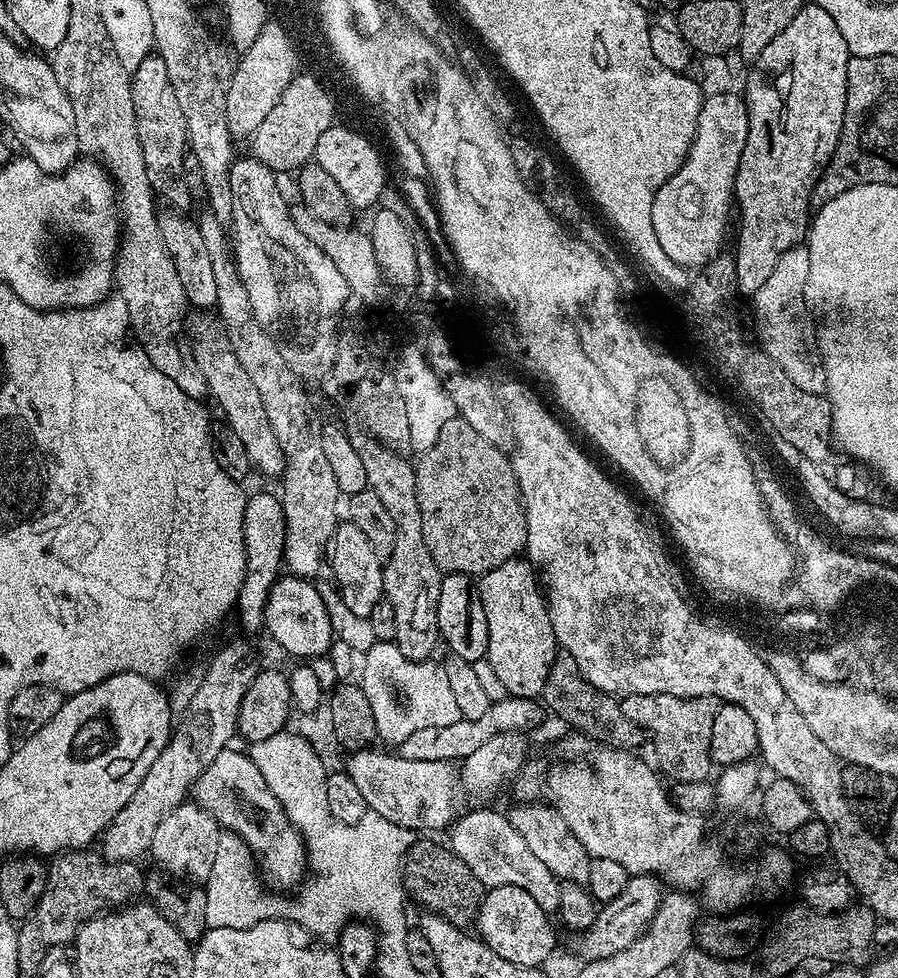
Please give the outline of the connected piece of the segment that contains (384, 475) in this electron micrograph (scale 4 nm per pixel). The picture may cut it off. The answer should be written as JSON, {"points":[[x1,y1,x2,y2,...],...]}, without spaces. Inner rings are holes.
{"points":[[363,426,347,429,350,446,362,457,366,469,368,487,378,494,382,506,394,521,394,554,383,561,384,595,383,599,394,606,396,639,395,651,407,660,426,660,433,655,440,640,438,630,438,590,442,573,439,566,430,558,426,550,426,538,422,535,422,513,418,510,416,493,416,470,413,461,403,452,390,450]]}

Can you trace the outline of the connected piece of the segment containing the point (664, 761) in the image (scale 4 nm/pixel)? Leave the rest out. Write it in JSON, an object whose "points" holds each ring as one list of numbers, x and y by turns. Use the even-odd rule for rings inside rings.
{"points":[[634,694,620,700,620,709,626,718,630,718,630,722,645,732,650,744,652,740,652,752,657,760,655,763,665,777,673,776,672,780,676,782,698,782,709,779,714,771,710,733,721,703,716,696]]}

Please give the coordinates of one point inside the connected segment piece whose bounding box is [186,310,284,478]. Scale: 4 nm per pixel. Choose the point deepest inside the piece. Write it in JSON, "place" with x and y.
{"place":[234,391]}

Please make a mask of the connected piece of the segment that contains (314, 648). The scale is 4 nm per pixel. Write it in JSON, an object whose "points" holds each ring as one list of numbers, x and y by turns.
{"points":[[284,574,274,582,266,598,263,631,268,631,273,642,292,656,320,658,332,647,332,616,323,594,312,584,311,579]]}

